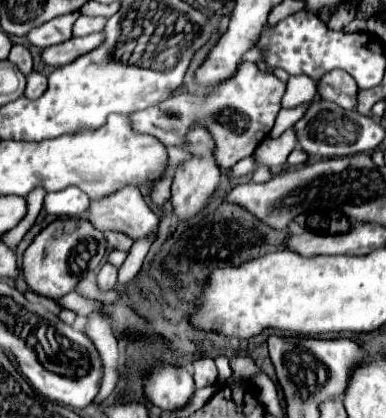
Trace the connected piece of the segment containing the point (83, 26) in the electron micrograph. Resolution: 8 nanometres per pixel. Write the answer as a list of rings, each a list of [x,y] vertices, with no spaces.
[[[80,16],[74,24],[74,36],[88,36],[90,32],[102,32],[106,20],[102,16]]]

